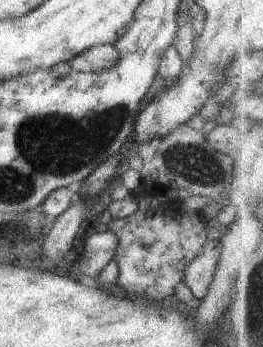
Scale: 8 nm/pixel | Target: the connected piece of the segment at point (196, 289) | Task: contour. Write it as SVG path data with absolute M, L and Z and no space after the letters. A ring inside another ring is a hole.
M213 234L212 238L216 238L216 240L214 240L214 242L210 242L210 240L205 242L203 251L186 267L183 276L186 286L190 288L192 294L194 294L196 298L204 298L204 296L206 296L207 290L211 285L212 279L214 278L217 269L217 264L221 253L221 241L219 239L219 235Z

